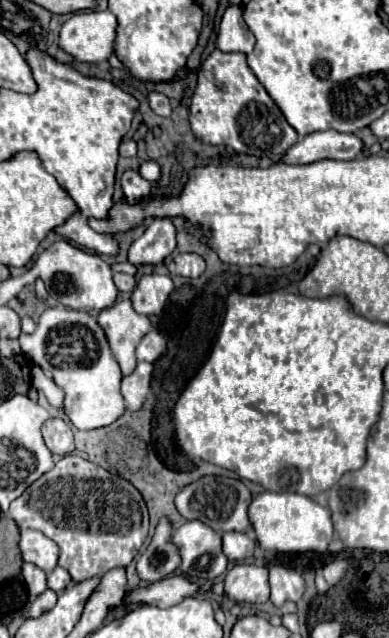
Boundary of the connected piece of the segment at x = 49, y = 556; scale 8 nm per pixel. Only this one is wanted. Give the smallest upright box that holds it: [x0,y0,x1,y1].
[20,529,58,575]

